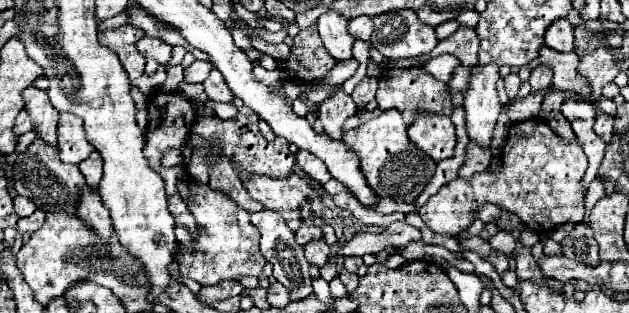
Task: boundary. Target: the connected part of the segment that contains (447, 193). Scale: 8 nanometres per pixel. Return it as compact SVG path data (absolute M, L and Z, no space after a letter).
M529 118L509 128L499 172L485 170L471 178L447 182L421 206L419 216L433 232L451 236L467 230L485 204L495 204L501 210L517 214L533 232L549 232L567 222L579 224L585 216L587 190L581 186L585 170L587 158L577 138L573 142L561 142L541 118Z

